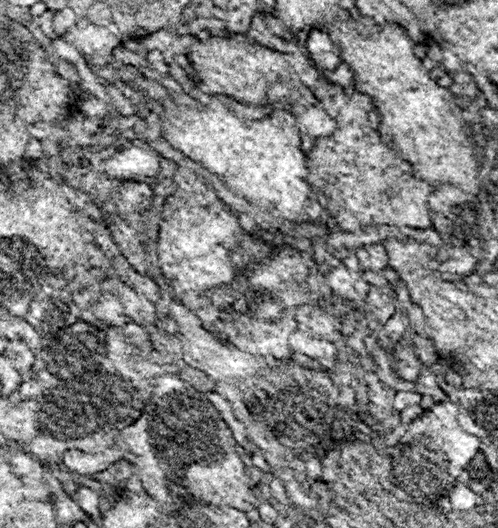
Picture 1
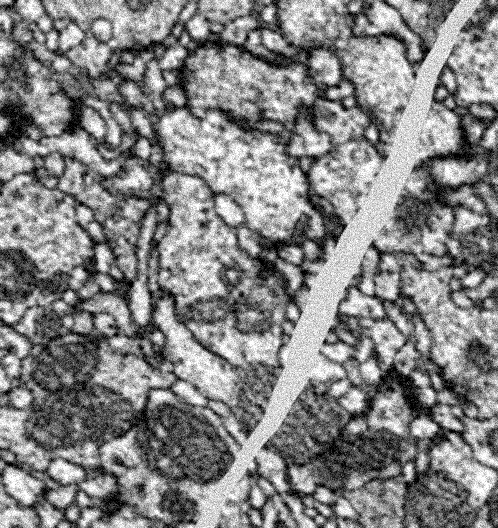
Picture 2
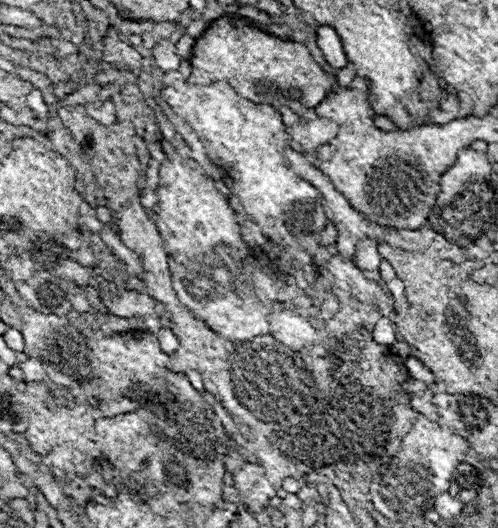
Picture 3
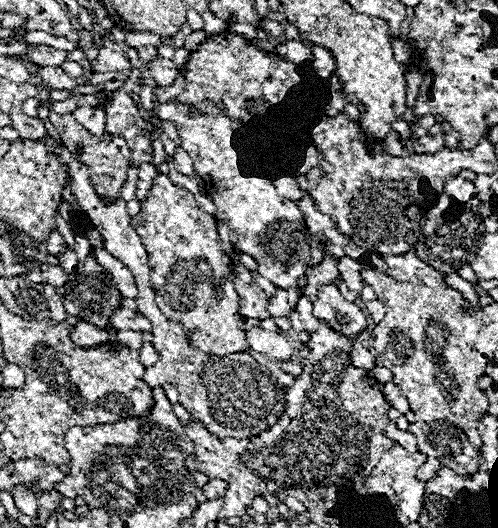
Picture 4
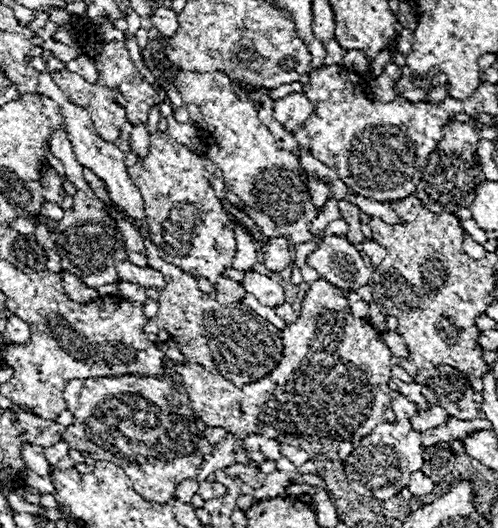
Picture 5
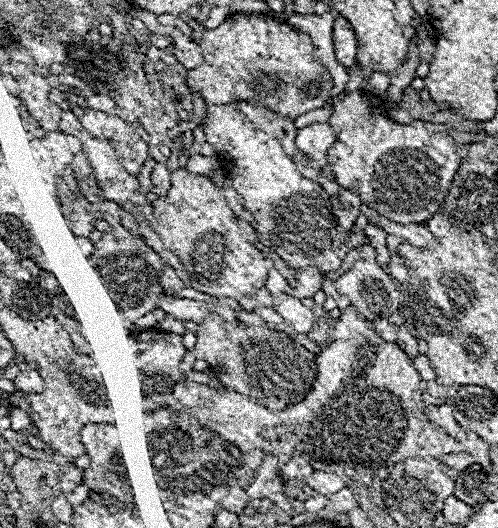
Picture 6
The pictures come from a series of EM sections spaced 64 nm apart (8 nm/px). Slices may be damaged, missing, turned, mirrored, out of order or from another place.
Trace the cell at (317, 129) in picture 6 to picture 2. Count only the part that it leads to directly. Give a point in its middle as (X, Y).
(306, 142)

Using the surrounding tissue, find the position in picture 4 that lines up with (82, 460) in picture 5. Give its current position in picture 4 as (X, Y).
(80, 508)

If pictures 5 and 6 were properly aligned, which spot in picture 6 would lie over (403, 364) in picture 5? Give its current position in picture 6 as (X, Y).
(434, 387)

